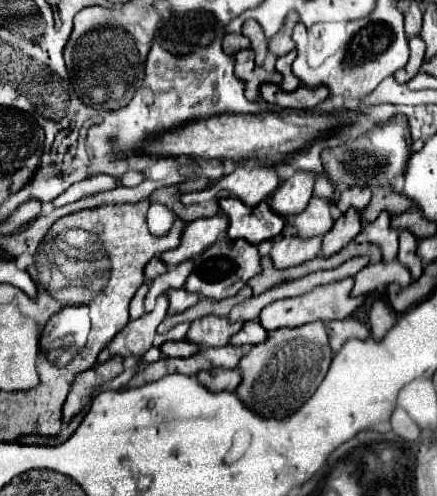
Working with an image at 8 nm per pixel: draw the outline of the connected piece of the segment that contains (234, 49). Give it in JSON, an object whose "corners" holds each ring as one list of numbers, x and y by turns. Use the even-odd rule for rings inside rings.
{"corners":[[226,35,224,37,224,53,230,53,230,55,236,55,238,51,242,49,248,49,250,47,250,41,244,37,244,35]]}

